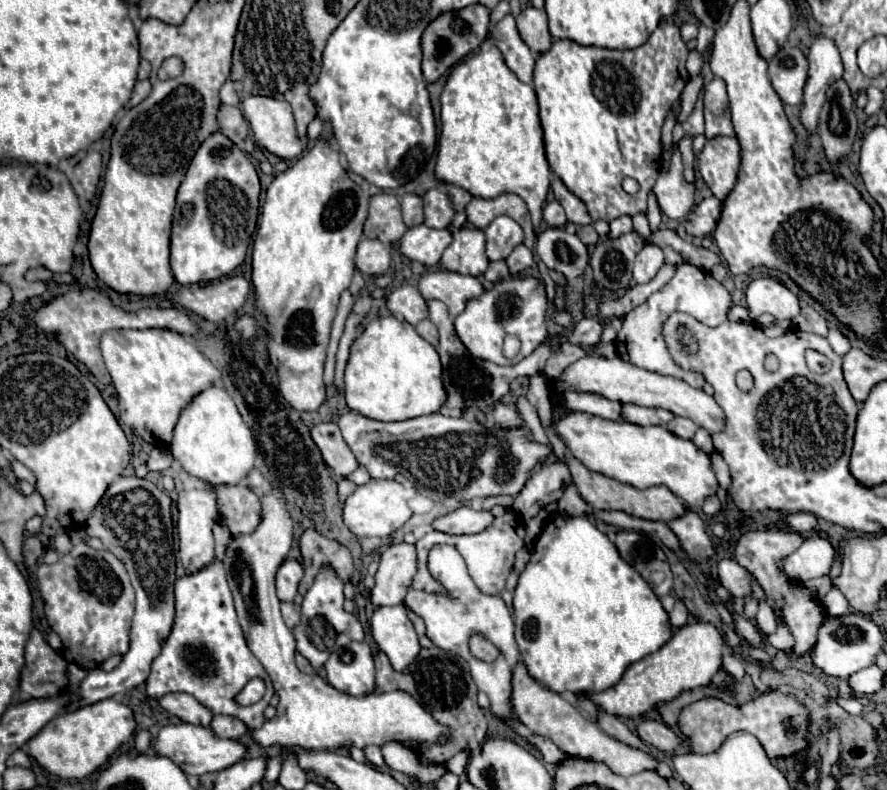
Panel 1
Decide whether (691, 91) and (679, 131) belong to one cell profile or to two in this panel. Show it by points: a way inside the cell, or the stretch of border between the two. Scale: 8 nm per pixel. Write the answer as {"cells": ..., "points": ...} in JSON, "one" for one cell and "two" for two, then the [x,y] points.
{"cells":"two","points":[[677,124],[684,123],[687,121],[689,116],[692,114],[692,111],[694,111],[696,107],[698,95],[700,95],[700,92],[702,92]]}

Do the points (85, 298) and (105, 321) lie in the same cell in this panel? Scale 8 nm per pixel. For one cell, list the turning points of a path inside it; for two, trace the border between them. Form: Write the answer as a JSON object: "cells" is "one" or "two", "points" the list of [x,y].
{"cells":"one","points":[[105,317]]}

